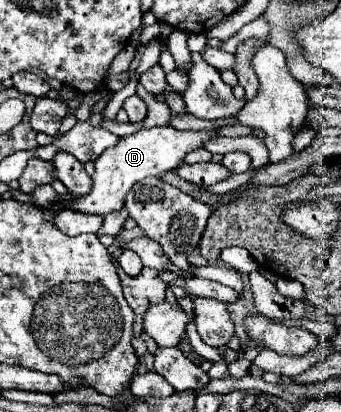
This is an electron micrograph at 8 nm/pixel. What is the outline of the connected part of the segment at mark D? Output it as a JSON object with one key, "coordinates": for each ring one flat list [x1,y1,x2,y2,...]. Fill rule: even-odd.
{"coordinates":[[155,126,155,128,141,128,135,134,119,138,115,146,105,150,97,160,95,160,95,174,93,174,93,190,85,198,73,198,65,200,63,204,55,204,55,208,73,208,79,212,87,214,99,214,107,216,113,210,119,210,125,202,125,194,129,188,147,178,147,176,161,176,167,170,177,168,183,162,183,156,191,150,197,150,207,142,209,138,215,138,213,130,199,130,199,132,181,132,171,126]]}

